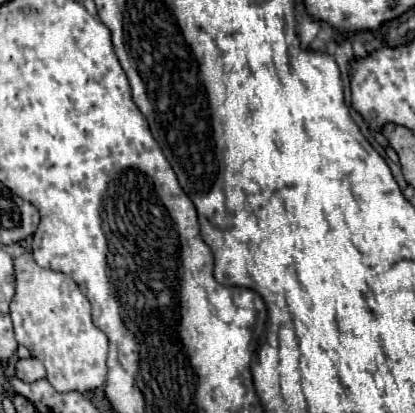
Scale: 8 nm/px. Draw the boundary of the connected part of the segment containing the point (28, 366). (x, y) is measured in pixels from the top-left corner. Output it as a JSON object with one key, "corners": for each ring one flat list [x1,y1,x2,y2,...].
{"corners":[[30,357,30,359,20,359,20,361,16,363,16,377,22,379,24,383,34,383,34,381,46,377,46,369,44,369,44,365,42,365,38,359,34,359,34,357]]}

